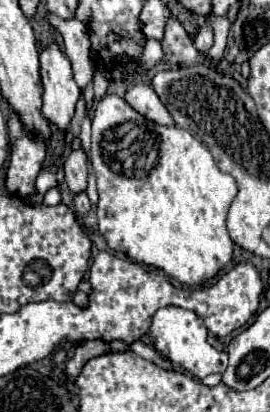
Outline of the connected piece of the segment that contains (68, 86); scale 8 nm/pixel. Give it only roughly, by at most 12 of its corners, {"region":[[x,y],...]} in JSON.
{"region":[[59,45],[41,51],[43,117],[67,133],[81,89]]}

